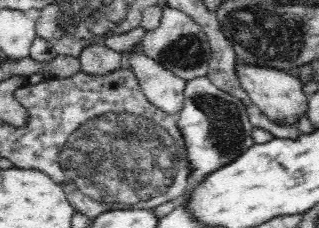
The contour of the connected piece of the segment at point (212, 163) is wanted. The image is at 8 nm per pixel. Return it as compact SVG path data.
M207 76L189 79L185 82L185 101L178 113L178 130L187 148L186 158L190 160L190 184L193 189L210 173L232 164L254 144L250 137L252 123L244 103L238 98L219 90Z

